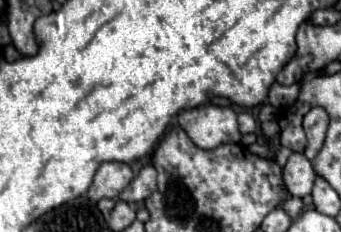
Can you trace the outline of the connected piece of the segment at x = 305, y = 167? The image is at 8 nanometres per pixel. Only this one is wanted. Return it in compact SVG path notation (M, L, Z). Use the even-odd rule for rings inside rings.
M292 153L284 165L284 183L294 197L304 197L312 191L316 173L304 153Z

